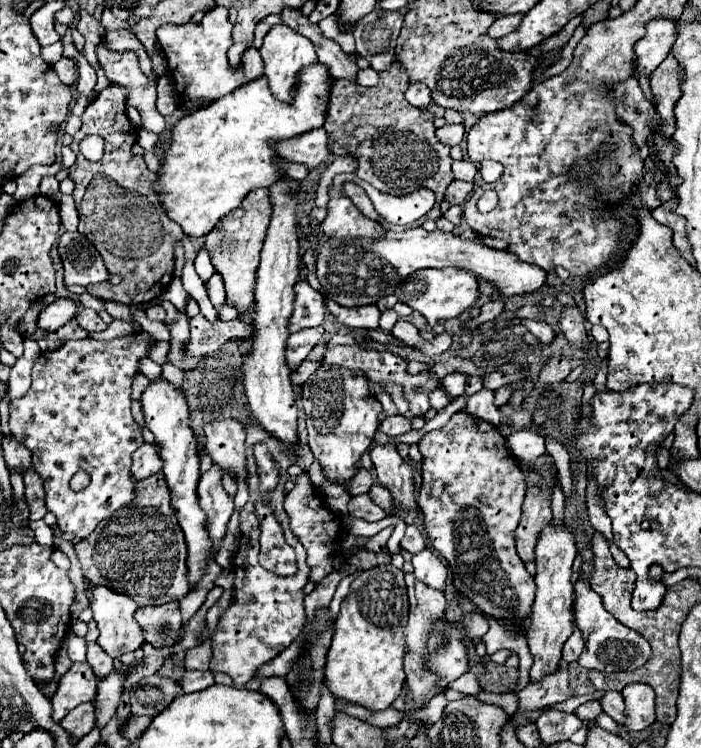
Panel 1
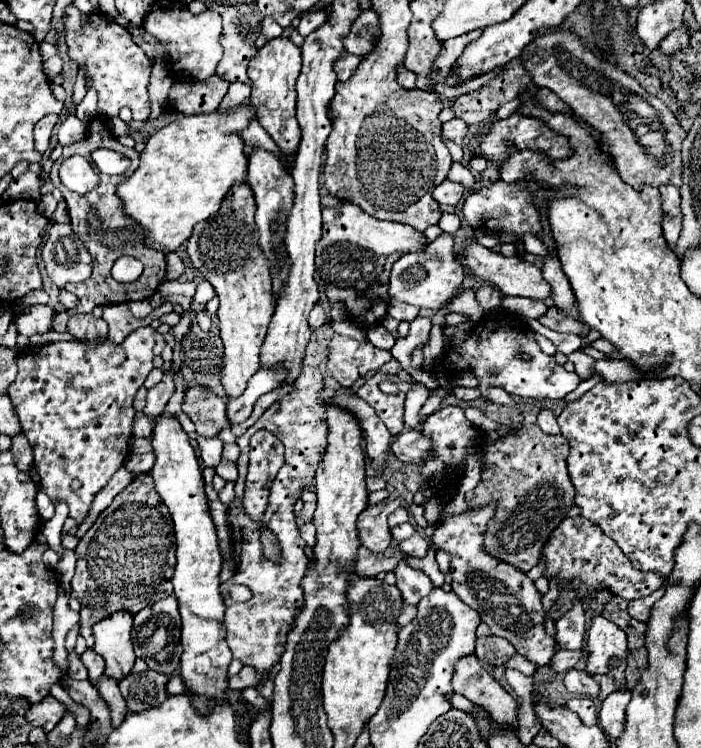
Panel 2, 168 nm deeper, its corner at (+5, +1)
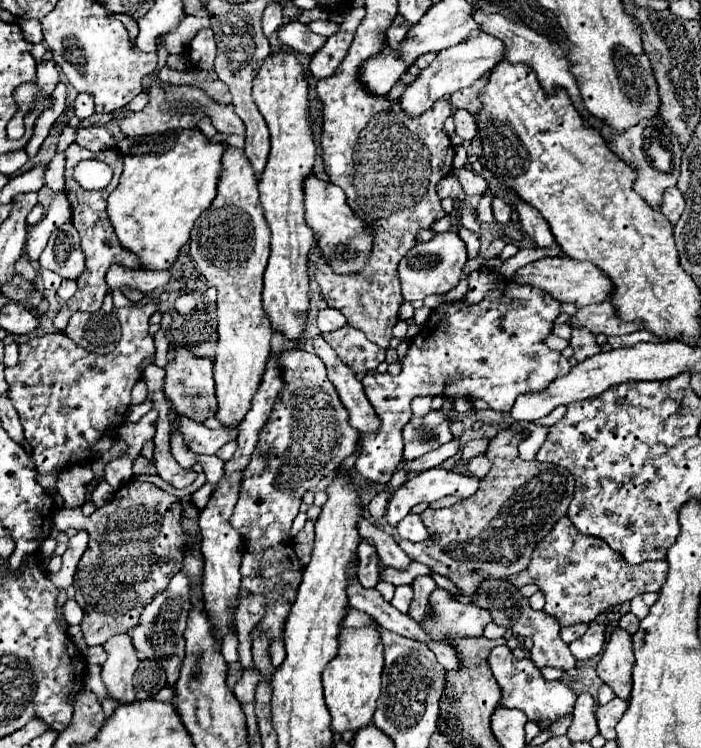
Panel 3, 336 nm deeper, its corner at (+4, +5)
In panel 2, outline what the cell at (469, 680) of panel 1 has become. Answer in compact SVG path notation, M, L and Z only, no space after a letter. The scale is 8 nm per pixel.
M474 654L456 662L452 688L454 692L488 710L492 720L496 720L498 724L508 726L510 730L518 730L516 700L480 666Z

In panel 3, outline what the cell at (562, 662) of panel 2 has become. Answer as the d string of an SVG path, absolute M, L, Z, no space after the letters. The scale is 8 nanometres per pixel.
M591 622L583 638L571 642L569 648L577 660L589 660L601 652L603 644L605 644L605 624Z

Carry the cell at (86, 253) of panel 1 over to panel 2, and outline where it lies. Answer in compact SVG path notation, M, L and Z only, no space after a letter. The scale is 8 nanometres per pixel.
M70 224L50 226L42 258L50 280L58 288L64 288L68 282L84 282L92 274L92 258Z

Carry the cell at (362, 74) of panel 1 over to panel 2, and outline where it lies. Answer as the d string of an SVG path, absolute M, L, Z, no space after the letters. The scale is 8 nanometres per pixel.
M346 54L342 60L338 60L338 64L334 68L336 74L338 74L338 80L348 80L356 72L358 66L360 66L360 58L352 56L352 54Z

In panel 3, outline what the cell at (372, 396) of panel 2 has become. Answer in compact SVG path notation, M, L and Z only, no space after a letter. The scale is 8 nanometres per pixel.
M501 280L481 302L467 304L465 296L459 300L443 300L437 308L431 310L429 320L421 326L419 334L409 342L409 352L403 359L403 368L399 376L391 374L367 374L363 378L365 396L375 408L381 426L373 434L361 434L359 446L361 454L355 460L355 468L365 478L387 484L403 460L403 438L401 430L411 418L411 400L417 396L445 396L445 398L465 398L465 400L485 400L493 410L509 412L515 404L515 398L525 392L543 390L555 378L567 374L571 364L561 352L547 348L545 338L553 330L553 320L561 314L561 302L541 288L529 284L515 284L511 280Z

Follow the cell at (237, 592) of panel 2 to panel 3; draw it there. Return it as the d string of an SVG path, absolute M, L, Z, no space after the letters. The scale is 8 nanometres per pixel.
M249 594L241 600L237 612L235 612L235 630L239 636L239 662L243 668L253 666L251 658L251 632L265 616L265 596L263 594Z

